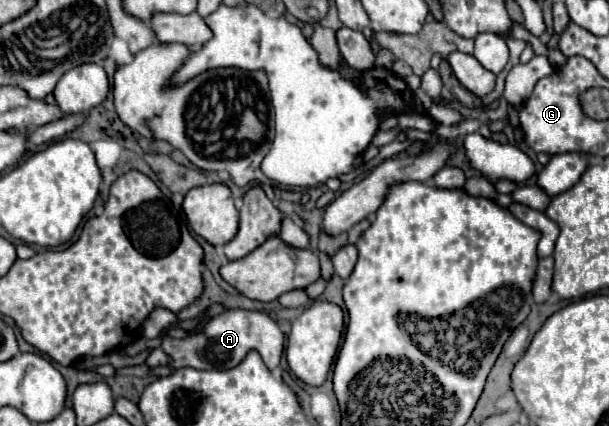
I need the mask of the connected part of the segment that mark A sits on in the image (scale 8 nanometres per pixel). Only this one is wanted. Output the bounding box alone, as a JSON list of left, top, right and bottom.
[160,310,284,370]

